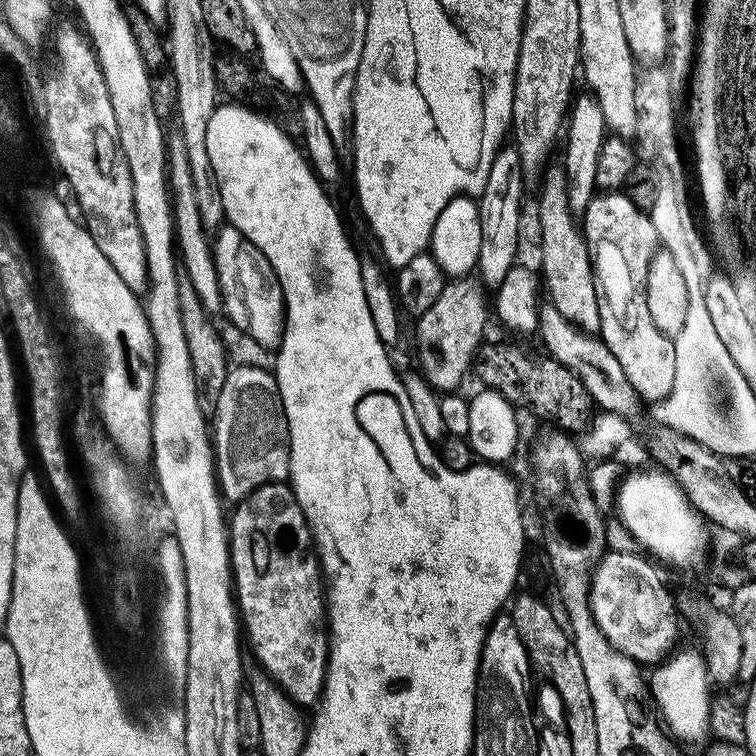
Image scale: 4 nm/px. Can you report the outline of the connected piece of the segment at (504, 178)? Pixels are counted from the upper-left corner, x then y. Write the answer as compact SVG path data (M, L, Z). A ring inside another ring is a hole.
M501 147L492 157L492 169L484 191L479 193L478 207L482 222L482 250L478 250L478 276L485 289L496 290L506 274L518 260L520 241L520 195L524 192L524 180L520 155L515 147Z

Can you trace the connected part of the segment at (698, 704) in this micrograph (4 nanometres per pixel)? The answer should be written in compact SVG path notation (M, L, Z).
M699 651L680 652L677 656L671 656L669 655L655 669L657 672L653 674L652 680L650 676L650 692L652 696L656 695L656 700L660 703L661 710L664 711L665 721L663 720L663 723L667 731L685 745L696 744L703 736L709 735L710 699L708 700L708 692L710 692L710 685L707 680L707 670L704 668L704 657Z

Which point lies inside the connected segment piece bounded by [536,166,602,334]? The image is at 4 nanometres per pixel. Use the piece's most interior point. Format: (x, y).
(566, 263)

